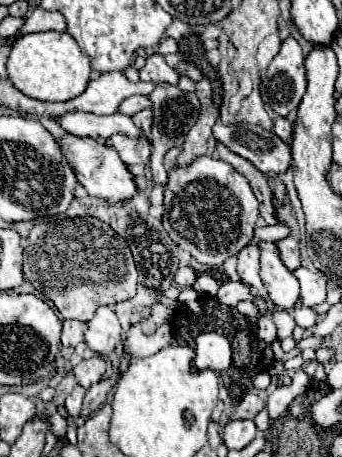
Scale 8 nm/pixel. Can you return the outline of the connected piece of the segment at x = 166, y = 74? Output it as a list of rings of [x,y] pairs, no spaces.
[[[151,54],[147,56],[145,66],[139,70],[139,78],[143,81],[153,81],[155,83],[167,82],[177,85],[179,74],[163,60],[161,54]]]

